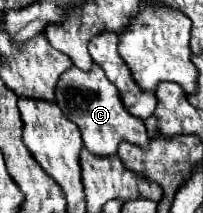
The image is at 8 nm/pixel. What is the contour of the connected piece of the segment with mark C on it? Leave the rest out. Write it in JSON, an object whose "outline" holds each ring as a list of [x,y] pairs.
{"outline":[[[92,64],[92,70],[84,72],[76,66],[72,66],[68,72],[60,76],[60,82],[56,84],[56,104],[64,112],[68,120],[78,124],[84,146],[96,154],[96,156],[110,156],[116,154],[118,144],[122,140],[136,144],[140,148],[148,146],[146,126],[140,118],[128,114],[124,110],[124,102],[118,94],[118,88],[106,78],[104,70],[98,64]]]}

